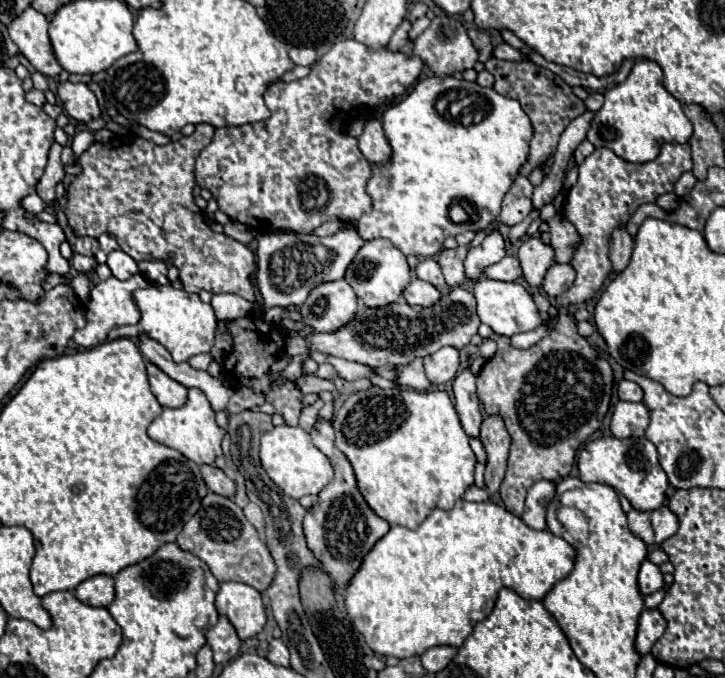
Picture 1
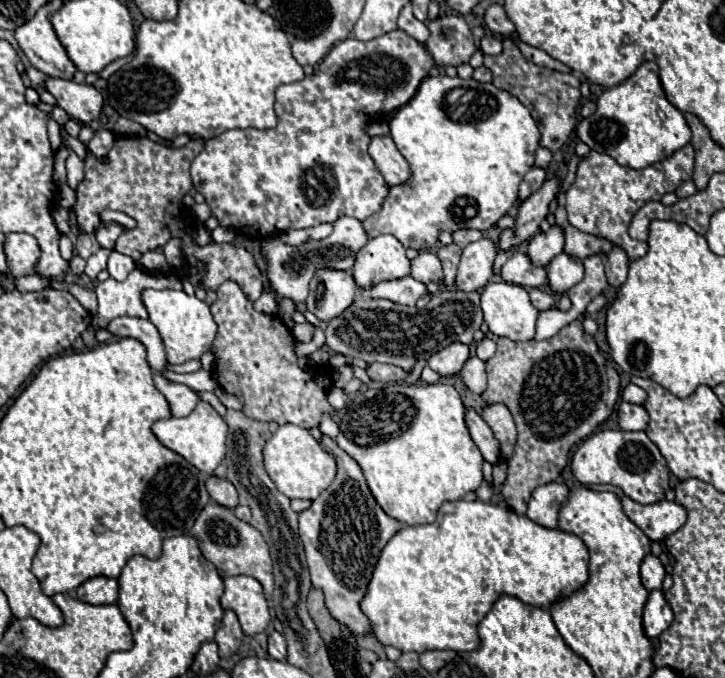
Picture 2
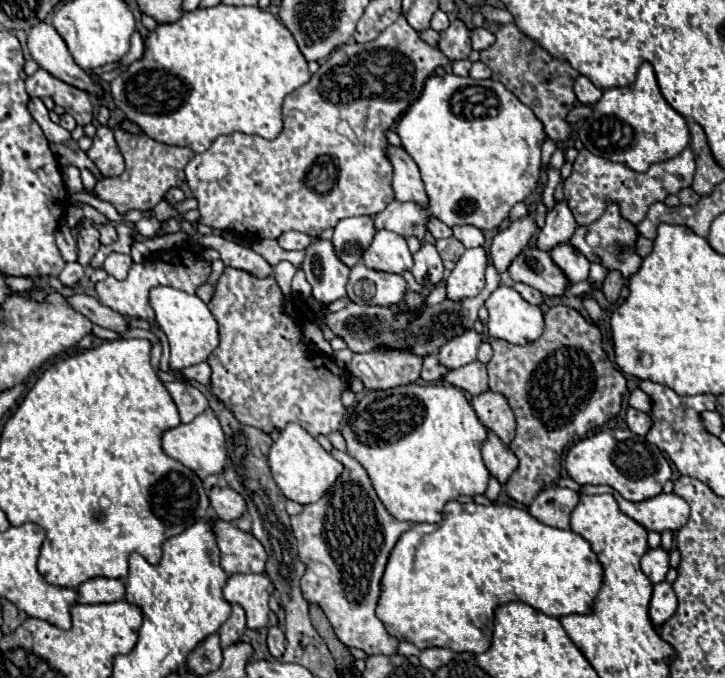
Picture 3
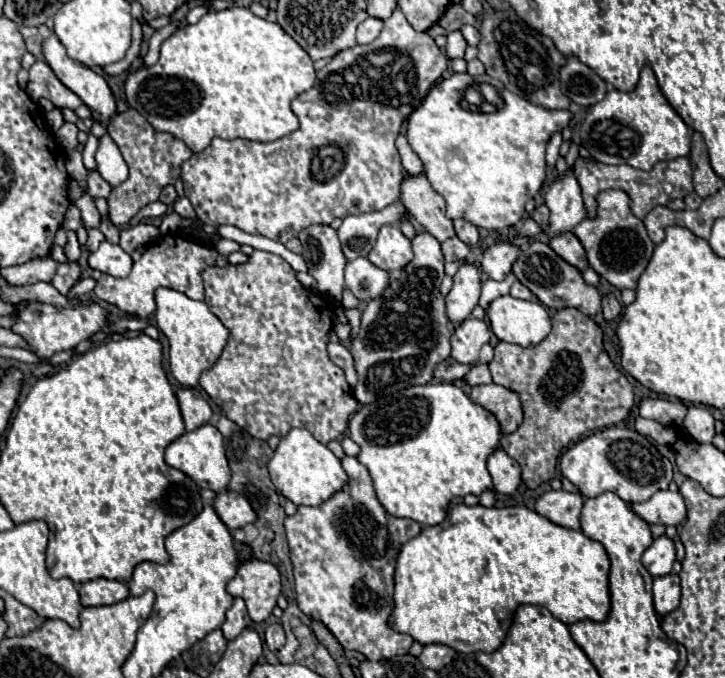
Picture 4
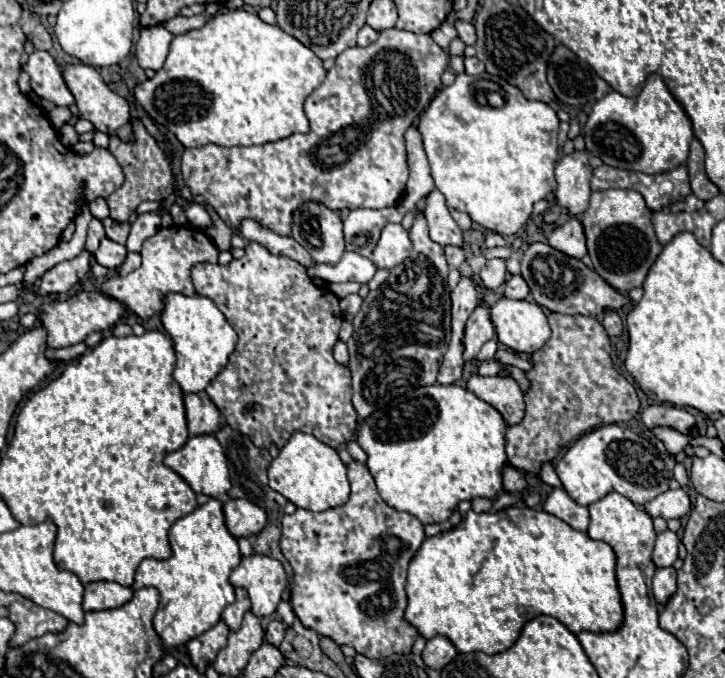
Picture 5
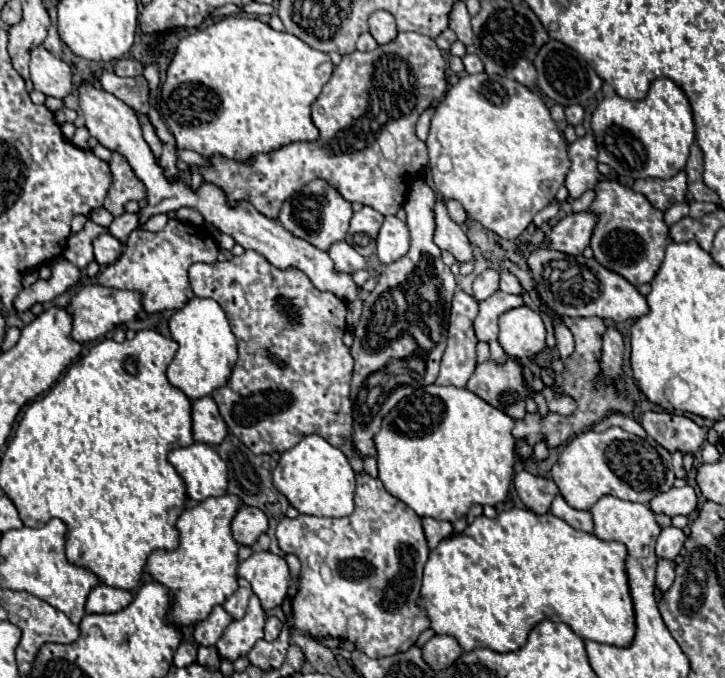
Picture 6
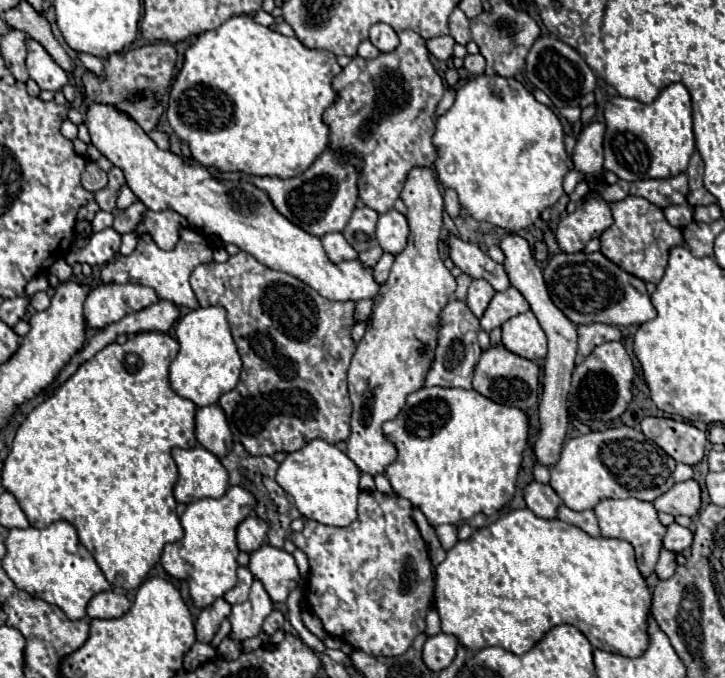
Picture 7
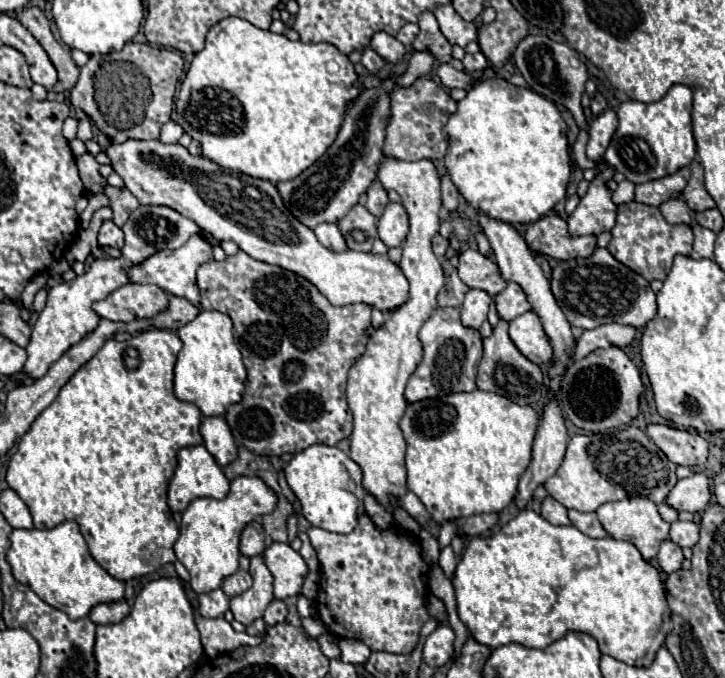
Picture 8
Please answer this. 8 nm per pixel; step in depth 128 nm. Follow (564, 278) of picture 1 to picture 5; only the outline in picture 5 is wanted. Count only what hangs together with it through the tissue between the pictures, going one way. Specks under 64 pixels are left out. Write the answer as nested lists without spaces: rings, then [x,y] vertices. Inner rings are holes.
[[[570,218],[568,222],[552,230],[552,234],[548,236],[548,244],[572,258],[582,258],[586,254],[584,226],[580,226],[578,218]]]

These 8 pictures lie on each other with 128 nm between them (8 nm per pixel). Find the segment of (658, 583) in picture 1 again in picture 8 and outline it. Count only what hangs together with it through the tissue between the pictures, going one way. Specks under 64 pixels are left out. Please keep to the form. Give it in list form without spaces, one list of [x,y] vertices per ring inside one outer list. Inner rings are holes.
[[[676,520],[670,526],[670,540],[676,542],[678,546],[686,548],[686,546],[694,546],[700,540],[700,526],[694,522],[682,522]]]

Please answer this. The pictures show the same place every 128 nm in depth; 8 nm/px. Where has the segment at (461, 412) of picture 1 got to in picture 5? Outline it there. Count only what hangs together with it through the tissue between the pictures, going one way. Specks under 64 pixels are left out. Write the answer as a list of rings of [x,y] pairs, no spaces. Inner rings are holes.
[[[504,466],[502,480],[504,480],[504,488],[506,488],[508,492],[522,492],[522,490],[526,490],[524,472],[520,472],[520,470],[512,468],[512,466]]]

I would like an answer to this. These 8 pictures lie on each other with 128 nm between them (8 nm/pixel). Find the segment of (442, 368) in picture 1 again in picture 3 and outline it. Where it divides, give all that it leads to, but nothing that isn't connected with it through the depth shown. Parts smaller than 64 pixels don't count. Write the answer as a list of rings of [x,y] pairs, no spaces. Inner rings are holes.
[[[466,330],[464,334],[448,340],[438,354],[438,360],[448,368],[462,368],[478,358],[478,348],[482,344],[482,334],[476,330]]]

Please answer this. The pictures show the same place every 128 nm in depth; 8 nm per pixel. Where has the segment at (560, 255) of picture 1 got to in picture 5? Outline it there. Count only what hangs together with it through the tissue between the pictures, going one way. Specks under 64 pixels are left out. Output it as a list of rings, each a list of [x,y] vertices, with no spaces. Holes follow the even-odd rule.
[[[634,190],[594,192],[590,206],[582,214],[582,224],[594,270],[620,292],[642,286],[662,250],[652,226],[652,210],[648,210],[642,194]]]

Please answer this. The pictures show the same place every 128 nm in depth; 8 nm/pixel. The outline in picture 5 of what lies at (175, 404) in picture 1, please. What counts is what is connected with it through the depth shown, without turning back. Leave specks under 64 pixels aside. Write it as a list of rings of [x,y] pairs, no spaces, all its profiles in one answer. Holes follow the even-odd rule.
[[[206,392],[186,394],[184,406],[190,434],[216,434],[220,430],[220,410]]]

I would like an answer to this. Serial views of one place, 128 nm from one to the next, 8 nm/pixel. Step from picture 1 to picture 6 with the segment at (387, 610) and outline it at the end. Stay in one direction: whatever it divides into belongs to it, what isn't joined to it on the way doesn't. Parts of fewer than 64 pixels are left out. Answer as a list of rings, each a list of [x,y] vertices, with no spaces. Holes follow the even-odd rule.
[[[512,508],[506,510],[502,514],[498,514],[496,518],[486,518],[486,516],[478,516],[474,520],[472,526],[468,526],[468,536],[456,536],[452,534],[450,538],[442,540],[432,552],[430,558],[424,566],[424,578],[422,578],[422,598],[424,598],[424,606],[430,618],[430,628],[436,634],[448,634],[452,638],[456,638],[456,642],[466,650],[476,650],[476,648],[490,648],[496,652],[514,652],[520,650],[526,640],[530,630],[540,624],[544,618],[546,620],[554,620],[554,622],[564,622],[568,624],[578,636],[582,636],[582,640],[594,640],[594,642],[602,642],[602,644],[610,644],[610,646],[618,646],[618,648],[626,648],[634,642],[634,634],[636,634],[636,616],[634,616],[634,604],[632,604],[632,596],[630,596],[630,586],[628,586],[628,574],[626,574],[626,546],[620,542],[604,542],[600,538],[596,538],[594,534],[582,532],[582,530],[574,530],[572,526],[568,526],[564,520],[556,518],[554,514],[534,514],[526,508]]]

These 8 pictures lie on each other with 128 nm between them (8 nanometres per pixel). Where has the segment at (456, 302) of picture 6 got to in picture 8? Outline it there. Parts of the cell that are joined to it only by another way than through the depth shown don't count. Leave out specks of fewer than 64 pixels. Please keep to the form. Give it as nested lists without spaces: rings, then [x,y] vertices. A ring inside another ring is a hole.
[[[438,308],[424,322],[418,334],[424,356],[420,366],[408,380],[406,402],[414,404],[426,398],[448,396],[452,392],[472,392],[476,390],[476,368],[482,358],[482,338],[476,330],[464,328],[460,322],[460,312],[456,308]]]

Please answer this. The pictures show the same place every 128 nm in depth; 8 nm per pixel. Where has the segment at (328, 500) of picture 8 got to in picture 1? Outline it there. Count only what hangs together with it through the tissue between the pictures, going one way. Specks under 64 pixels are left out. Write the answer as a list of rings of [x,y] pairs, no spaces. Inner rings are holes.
[[[276,426],[270,432],[266,432],[260,440],[260,462],[266,474],[272,478],[272,482],[290,498],[302,498],[306,494],[318,494],[328,482],[334,478],[332,464],[326,454],[322,454],[314,444],[306,430],[300,426]]]

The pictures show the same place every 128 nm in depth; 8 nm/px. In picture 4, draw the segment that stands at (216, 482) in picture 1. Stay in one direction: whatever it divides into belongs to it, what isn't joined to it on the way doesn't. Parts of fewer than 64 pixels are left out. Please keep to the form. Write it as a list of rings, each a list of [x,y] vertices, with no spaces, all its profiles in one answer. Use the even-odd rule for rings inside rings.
[[[232,490],[220,492],[216,496],[214,510],[230,530],[238,530],[244,528],[246,524],[256,522],[256,512],[252,510],[250,502],[242,494],[236,494]]]

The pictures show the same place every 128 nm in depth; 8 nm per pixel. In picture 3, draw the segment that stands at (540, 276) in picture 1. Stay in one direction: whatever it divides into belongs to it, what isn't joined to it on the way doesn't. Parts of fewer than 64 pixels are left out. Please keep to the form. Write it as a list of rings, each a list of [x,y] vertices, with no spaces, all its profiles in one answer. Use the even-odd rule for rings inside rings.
[[[566,200],[556,202],[554,208],[546,216],[546,224],[538,234],[538,244],[536,246],[542,248],[542,250],[550,250],[560,242],[568,242],[570,236],[574,234],[576,226],[578,224],[574,220],[574,214],[572,214],[568,202]]]

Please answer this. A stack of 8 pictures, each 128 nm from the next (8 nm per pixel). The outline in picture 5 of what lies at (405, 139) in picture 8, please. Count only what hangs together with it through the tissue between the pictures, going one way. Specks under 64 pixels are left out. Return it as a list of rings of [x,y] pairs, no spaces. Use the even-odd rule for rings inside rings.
[[[384,30],[378,40],[366,48],[348,48],[328,70],[326,80],[316,88],[304,104],[310,120],[308,134],[292,134],[278,142],[246,148],[222,148],[206,144],[188,148],[182,156],[182,178],[196,196],[198,204],[212,204],[220,218],[236,230],[244,218],[252,218],[262,226],[288,236],[292,212],[304,200],[316,200],[332,210],[354,208],[388,208],[396,206],[406,190],[408,156],[404,134],[418,120],[422,110],[442,86],[442,72],[448,68],[448,56],[428,34],[412,34],[404,30]]]

